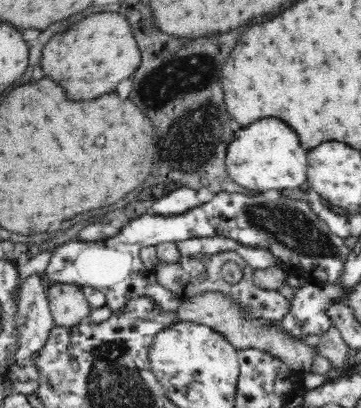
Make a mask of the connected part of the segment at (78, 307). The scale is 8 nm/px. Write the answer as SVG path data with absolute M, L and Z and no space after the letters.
M64 283L45 286L49 309L56 327L72 328L74 324L89 316L91 307L80 287Z

